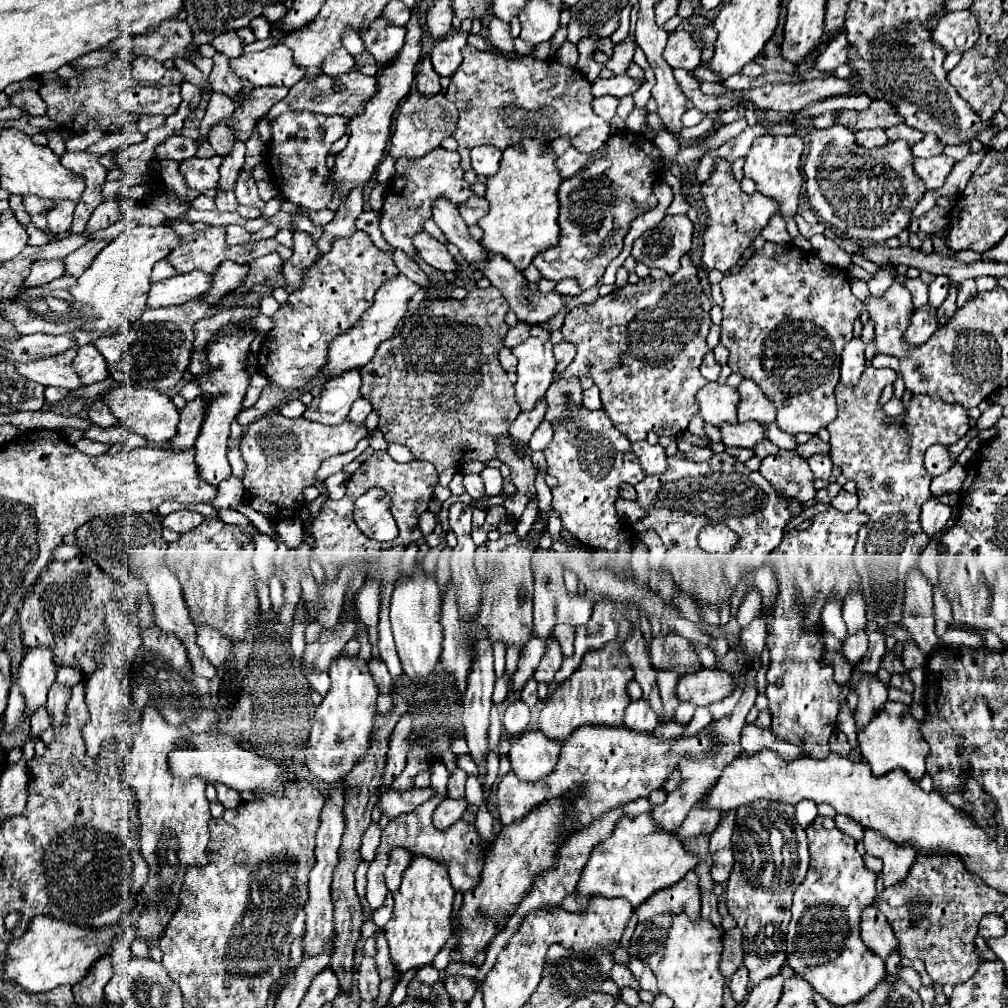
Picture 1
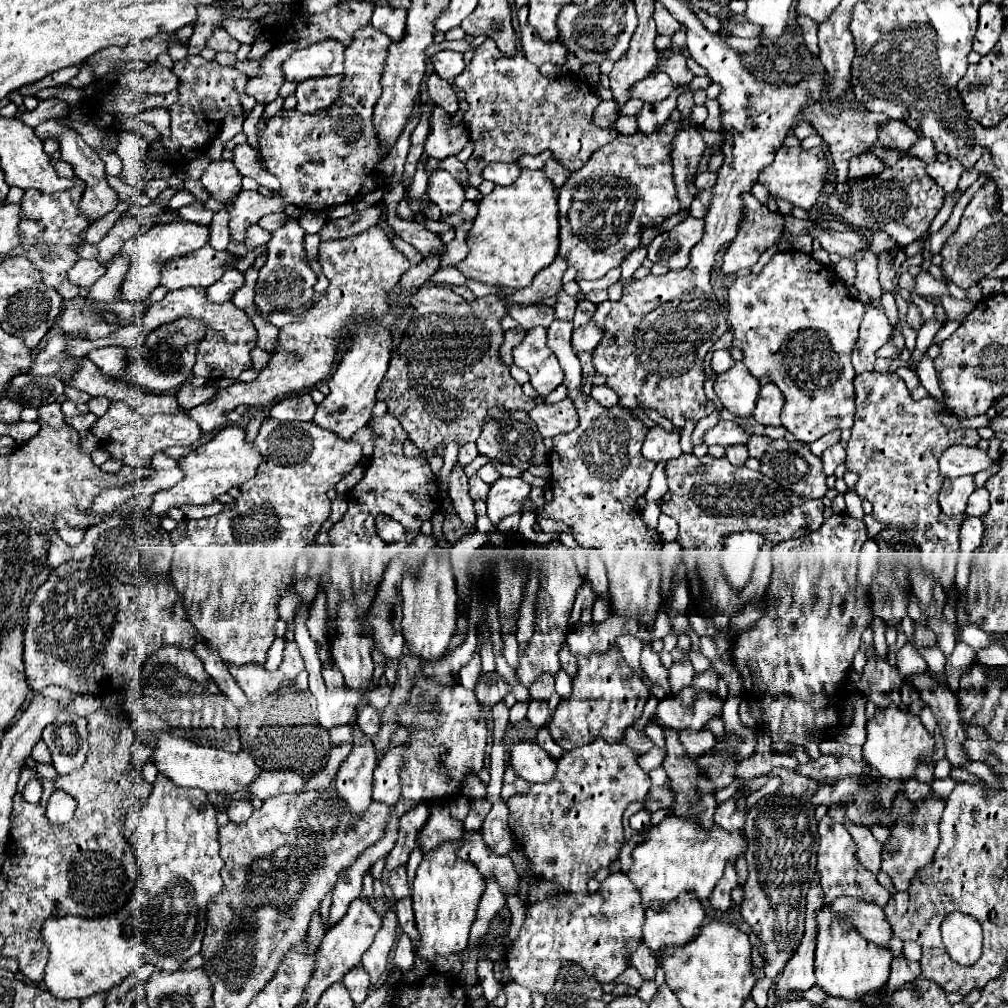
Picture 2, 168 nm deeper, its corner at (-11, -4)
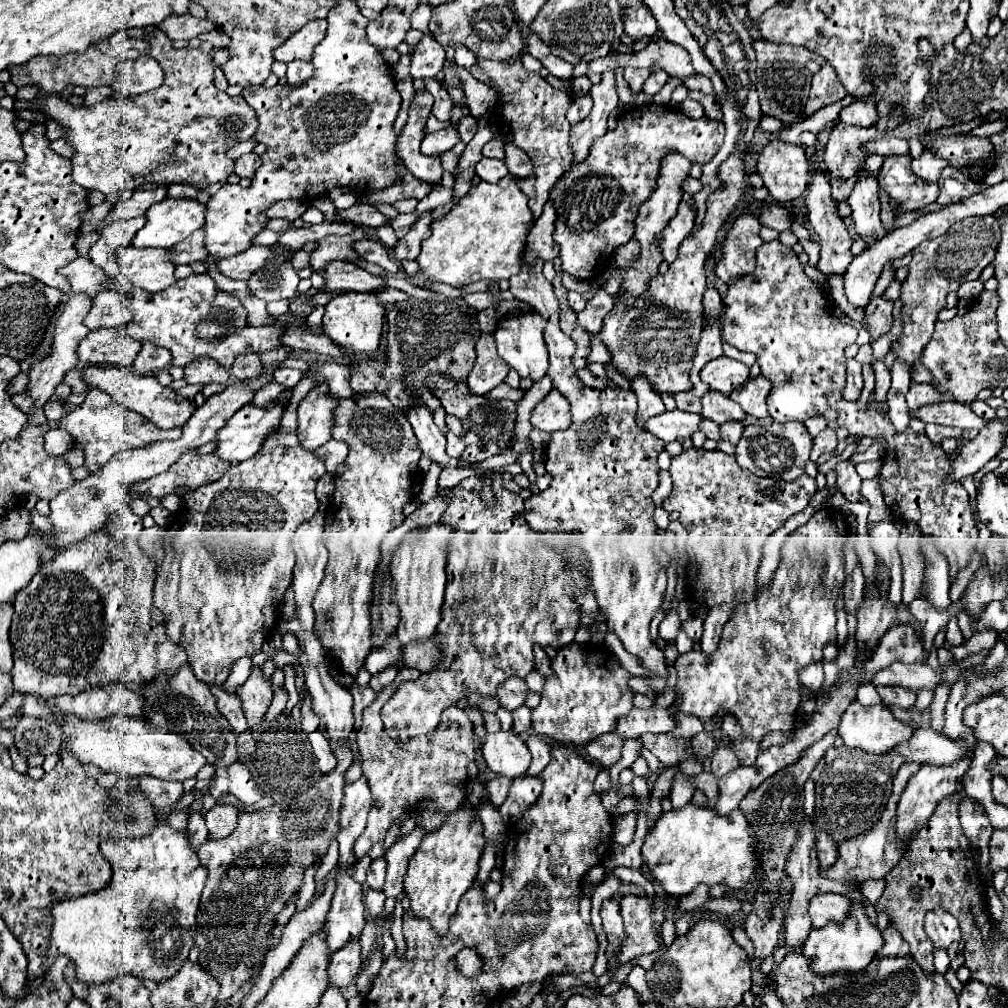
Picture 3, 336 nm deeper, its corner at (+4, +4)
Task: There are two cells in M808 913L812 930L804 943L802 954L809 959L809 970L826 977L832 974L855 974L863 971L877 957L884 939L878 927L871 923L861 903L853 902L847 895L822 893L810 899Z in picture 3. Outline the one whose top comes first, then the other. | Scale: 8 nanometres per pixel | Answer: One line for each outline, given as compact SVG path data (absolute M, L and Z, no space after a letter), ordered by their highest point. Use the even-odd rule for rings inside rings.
M822 893L810 899L808 913L813 928L821 928L830 922L843 922L853 909L853 901L847 895Z
M853 902L853 906L854 909L851 910L850 917L843 922L830 922L824 927L812 928L810 931L801 952L805 955L805 958L809 959L809 970L812 970L813 974L826 977L832 974L855 974L855 972L863 971L877 957L877 951L883 947L884 939L881 931L875 924L871 923L865 913L864 906L857 902Z

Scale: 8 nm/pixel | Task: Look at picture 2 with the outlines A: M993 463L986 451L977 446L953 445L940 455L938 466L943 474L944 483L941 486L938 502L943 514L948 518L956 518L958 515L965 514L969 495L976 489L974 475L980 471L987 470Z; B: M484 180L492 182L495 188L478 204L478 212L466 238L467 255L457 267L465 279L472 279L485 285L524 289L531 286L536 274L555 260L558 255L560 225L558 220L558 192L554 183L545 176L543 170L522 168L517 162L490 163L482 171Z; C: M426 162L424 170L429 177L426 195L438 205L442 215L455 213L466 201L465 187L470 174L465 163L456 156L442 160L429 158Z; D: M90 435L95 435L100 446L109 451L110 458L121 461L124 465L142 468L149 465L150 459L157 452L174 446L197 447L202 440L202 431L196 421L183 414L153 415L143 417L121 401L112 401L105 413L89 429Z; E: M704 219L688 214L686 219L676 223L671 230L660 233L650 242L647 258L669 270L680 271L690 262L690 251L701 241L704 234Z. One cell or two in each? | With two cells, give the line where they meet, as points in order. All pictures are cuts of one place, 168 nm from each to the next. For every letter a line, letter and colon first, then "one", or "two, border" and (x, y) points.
A: two, border (973, 476), (962, 474), (956, 477), (944, 478)
B: two, border (522, 168), (513, 182), (508, 185), (497, 184), (495, 186)
C: two, border (428, 174), (435, 169), (442, 168), (464, 187)
D: one
E: one

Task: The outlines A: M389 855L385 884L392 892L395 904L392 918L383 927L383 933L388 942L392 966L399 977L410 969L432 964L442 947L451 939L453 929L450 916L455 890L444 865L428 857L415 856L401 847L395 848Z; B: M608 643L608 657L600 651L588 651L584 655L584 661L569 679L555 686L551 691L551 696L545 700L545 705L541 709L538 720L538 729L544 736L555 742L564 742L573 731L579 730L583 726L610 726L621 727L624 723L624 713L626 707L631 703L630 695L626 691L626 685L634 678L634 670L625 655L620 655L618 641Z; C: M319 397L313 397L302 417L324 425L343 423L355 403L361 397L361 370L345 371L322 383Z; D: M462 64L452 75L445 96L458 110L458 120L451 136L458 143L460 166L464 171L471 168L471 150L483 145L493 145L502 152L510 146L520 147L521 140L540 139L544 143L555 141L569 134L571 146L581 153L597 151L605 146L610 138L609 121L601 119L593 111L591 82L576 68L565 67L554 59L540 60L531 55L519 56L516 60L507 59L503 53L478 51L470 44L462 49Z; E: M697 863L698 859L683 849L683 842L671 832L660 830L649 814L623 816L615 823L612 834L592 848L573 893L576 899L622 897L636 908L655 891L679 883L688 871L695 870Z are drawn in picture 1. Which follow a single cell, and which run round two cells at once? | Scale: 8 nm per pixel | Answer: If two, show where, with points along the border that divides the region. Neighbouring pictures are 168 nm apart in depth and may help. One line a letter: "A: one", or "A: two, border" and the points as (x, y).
A: two, border (415, 856), (403, 871), (399, 886), (393, 894)
B: one
C: one
D: one
E: one

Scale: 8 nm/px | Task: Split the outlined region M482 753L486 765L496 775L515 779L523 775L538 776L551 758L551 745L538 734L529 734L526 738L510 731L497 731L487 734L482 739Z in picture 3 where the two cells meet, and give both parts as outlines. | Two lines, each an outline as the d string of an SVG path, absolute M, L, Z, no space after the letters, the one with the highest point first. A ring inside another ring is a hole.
M511 730L497 731L487 734L482 743L483 757L490 771L511 779L526 775L531 753L519 734Z
M533 733L529 734L524 740L531 753L531 762L526 775L538 776L550 762L551 745L543 739L543 736Z

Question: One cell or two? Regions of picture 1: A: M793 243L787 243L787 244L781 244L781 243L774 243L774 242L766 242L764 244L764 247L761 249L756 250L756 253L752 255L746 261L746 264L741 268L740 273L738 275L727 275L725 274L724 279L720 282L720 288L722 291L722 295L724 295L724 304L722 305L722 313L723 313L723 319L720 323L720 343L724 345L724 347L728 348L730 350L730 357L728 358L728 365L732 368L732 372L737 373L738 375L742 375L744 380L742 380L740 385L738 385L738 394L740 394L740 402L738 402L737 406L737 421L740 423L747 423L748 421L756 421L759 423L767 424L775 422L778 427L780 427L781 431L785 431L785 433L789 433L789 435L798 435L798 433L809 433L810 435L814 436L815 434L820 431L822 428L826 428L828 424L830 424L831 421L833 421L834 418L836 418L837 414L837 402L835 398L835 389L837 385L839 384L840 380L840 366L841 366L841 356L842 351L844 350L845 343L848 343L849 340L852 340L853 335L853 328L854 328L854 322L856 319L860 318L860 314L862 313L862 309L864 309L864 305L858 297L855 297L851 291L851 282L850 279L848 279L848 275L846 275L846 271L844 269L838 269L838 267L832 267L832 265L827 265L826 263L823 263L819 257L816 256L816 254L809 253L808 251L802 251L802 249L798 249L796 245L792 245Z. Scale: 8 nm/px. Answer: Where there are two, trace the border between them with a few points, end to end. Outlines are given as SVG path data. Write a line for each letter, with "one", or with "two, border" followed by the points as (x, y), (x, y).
A: two, border (744, 379), (750, 378), (755, 382), (763, 394), (775, 406), (775, 421)

